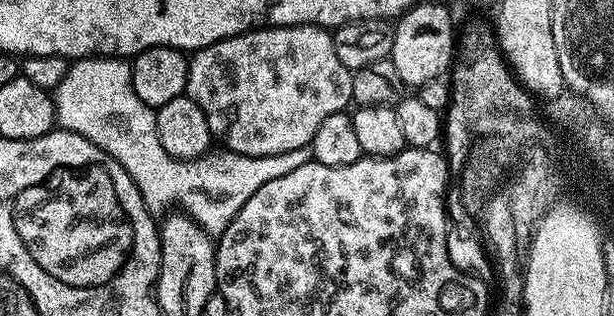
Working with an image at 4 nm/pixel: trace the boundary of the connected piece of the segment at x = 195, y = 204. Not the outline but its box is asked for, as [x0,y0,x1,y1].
[53,57,314,238]

